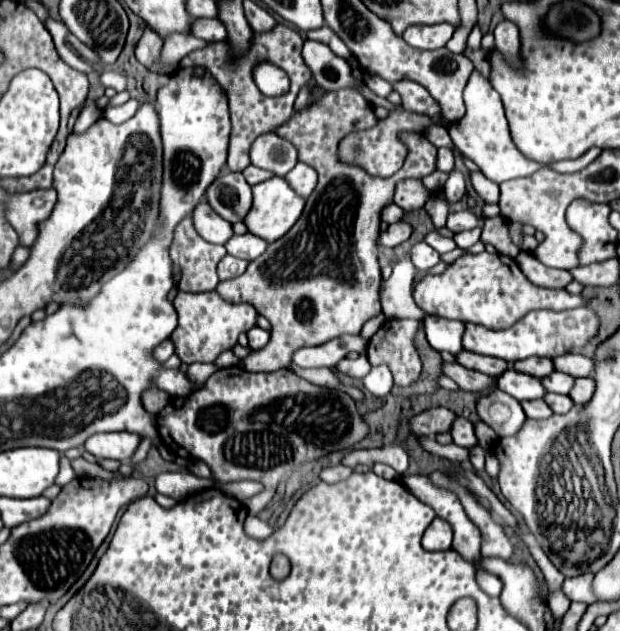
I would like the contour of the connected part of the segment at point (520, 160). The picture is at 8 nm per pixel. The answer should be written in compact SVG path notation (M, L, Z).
M473 71L469 85L465 87L463 93L465 105L467 105L467 113L463 119L455 121L449 127L449 135L455 143L455 147L473 163L477 163L477 167L481 169L481 173L495 181L495 183L503 183L509 179L517 179L517 177L529 177L531 173L535 173L541 165L523 157L521 151L513 145L511 135L509 135L509 127L507 127L507 119L503 113L503 103L499 93L491 87L491 83L477 71Z

